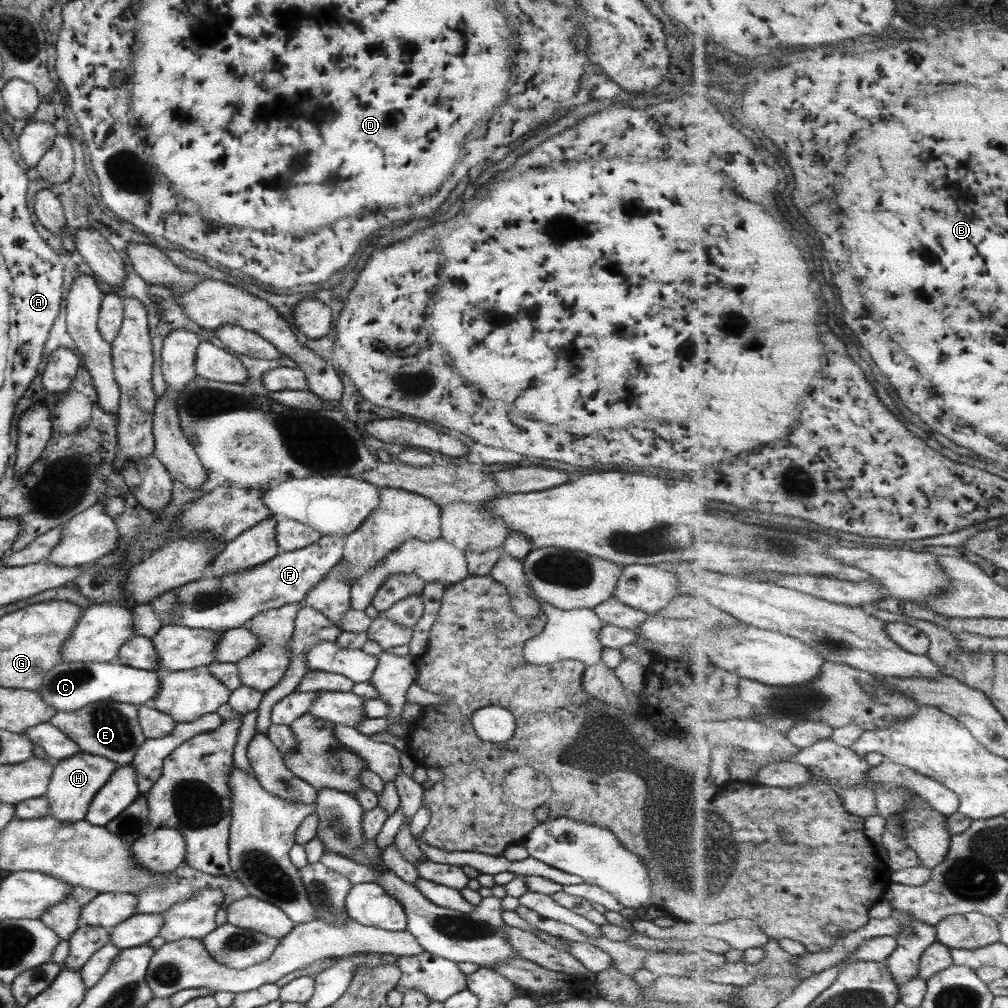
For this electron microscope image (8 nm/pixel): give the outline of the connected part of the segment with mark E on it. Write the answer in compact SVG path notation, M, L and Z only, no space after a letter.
M117 701L92 702L73 712L57 711L48 723L75 742L79 751L93 756L103 756L118 767L130 764L137 748L146 739L137 722L136 705Z

